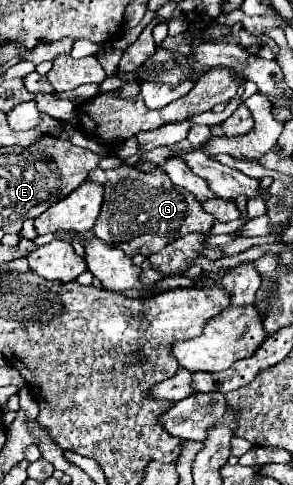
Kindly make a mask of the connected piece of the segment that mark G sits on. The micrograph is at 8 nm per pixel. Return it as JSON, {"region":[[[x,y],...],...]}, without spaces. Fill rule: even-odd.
{"region":[[[122,164],[114,170],[96,168],[92,174],[88,174],[88,180],[104,186],[102,210],[92,228],[94,236],[110,246],[120,248],[130,258],[134,254],[156,254],[168,242],[190,232],[208,234],[216,222],[216,218],[204,212],[200,202],[196,202],[188,190],[172,186],[172,180],[168,174],[164,174],[164,170],[160,170],[160,166],[152,168],[150,172],[142,172],[138,166],[128,164]]]}

